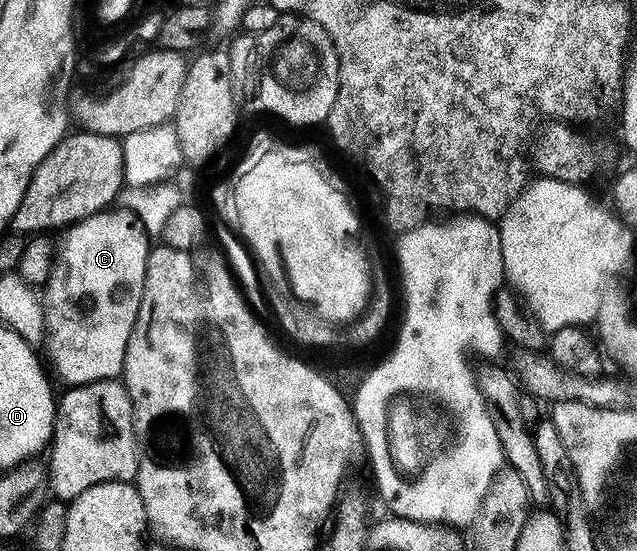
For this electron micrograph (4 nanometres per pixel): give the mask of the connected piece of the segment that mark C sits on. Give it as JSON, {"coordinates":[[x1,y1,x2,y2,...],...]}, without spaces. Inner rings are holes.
{"coordinates":[[111,207,102,213,94,213,85,219,73,222,66,229,62,230,58,237,57,244,55,245,55,262,45,286,47,294,44,292,41,297,44,304,43,324,45,326,47,353,51,356,51,361,55,364,55,369,59,372,60,379,67,381,66,384,68,386,116,380,123,372,125,347,129,343,129,335,133,331,133,323,137,323,137,311,141,307,141,295,145,287,145,271,147,270,147,255,149,252,149,244,147,245,147,242,149,242,149,236,134,213,120,207]]}

